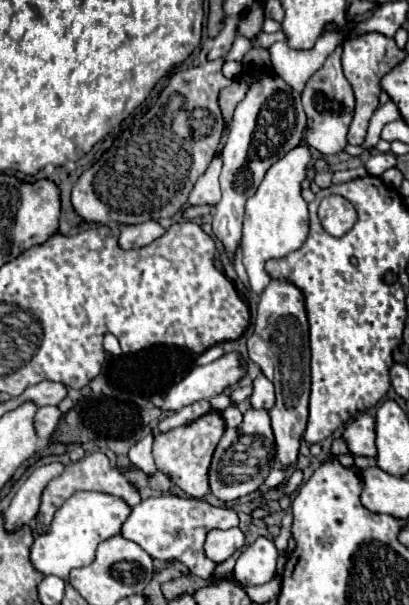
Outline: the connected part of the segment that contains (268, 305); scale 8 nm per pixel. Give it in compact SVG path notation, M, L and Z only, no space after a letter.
M272 280L260 294L254 334L248 338L248 356L264 374L272 374L272 382L276 386L276 404L270 410L270 418L276 436L276 460L282 466L294 466L300 438L308 420L310 344L304 296L300 288L288 284L288 280Z

